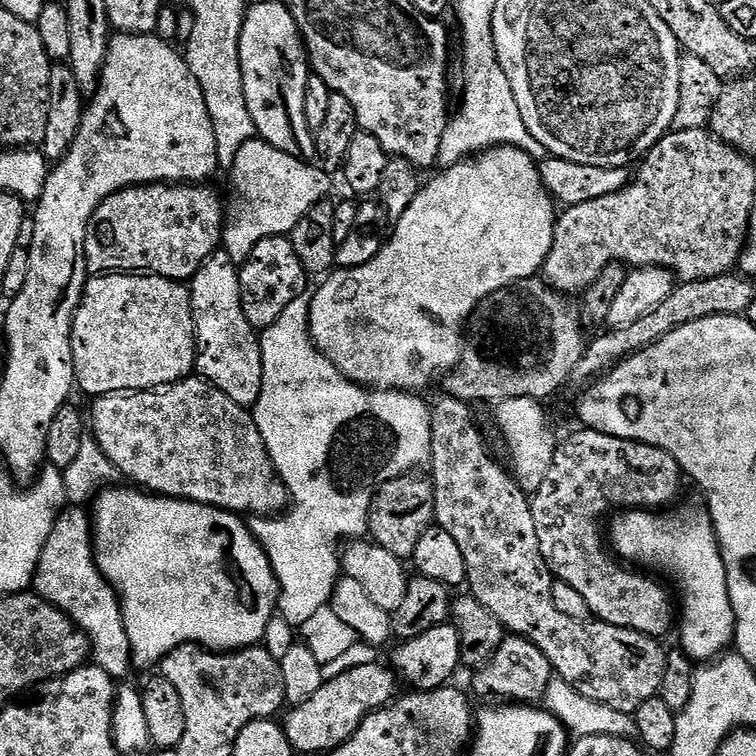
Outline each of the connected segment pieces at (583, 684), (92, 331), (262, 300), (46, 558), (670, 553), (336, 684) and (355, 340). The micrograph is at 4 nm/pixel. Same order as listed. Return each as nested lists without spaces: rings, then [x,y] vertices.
[[[443,398],[434,404],[432,411],[432,454],[430,457],[430,479],[436,489],[435,523],[458,542],[462,558],[466,558],[468,571],[467,587],[474,599],[490,610],[501,626],[513,636],[522,636],[536,644],[550,662],[553,673],[564,680],[578,694],[610,706],[619,712],[634,714],[642,702],[660,695],[662,678],[666,670],[666,648],[654,636],[647,636],[638,630],[626,630],[622,626],[610,626],[606,622],[589,618],[575,620],[566,618],[552,597],[552,571],[542,558],[538,546],[538,530],[534,530],[534,514],[530,496],[520,489],[513,473],[503,468],[492,457],[480,428],[476,425],[473,405],[462,400]]]
[[[96,274],[89,279],[84,286],[84,293],[80,299],[80,305],[76,311],[76,317],[72,323],[72,349],[74,350],[74,370],[76,371],[76,384],[82,391],[88,395],[88,398],[95,398],[98,396],[108,396],[112,392],[146,392],[154,388],[167,388],[178,383],[179,380],[187,380],[193,375],[196,368],[196,354],[198,351],[198,341],[196,339],[196,323],[192,317],[192,294],[191,291],[179,280],[167,280],[165,276],[153,276],[151,274]]]
[[[267,236],[250,250],[248,260],[245,264],[239,265],[240,270],[240,297],[242,298],[242,310],[250,322],[250,326],[257,330],[269,328],[278,318],[282,318],[282,310],[294,302],[309,287],[310,277],[308,271],[302,266],[298,254],[294,252],[294,246],[288,236]]]
[[[68,506],[60,513],[36,567],[34,591],[55,608],[61,608],[88,635],[95,663],[112,677],[121,678],[134,668],[130,638],[124,625],[124,609],[120,607],[115,588],[104,579],[96,564],[94,520],[84,511],[80,506]]]
[[[688,504],[685,508],[675,508],[671,510],[633,508],[617,511],[611,517],[612,528],[610,520],[610,548],[621,561],[632,566],[639,566],[661,577],[669,576],[676,583],[676,588],[680,591],[681,598],[684,599],[684,621],[681,624],[679,621],[678,624],[680,640],[684,643],[681,644],[683,651],[687,652],[693,661],[713,661],[733,647],[737,636],[736,614],[731,602],[731,590],[728,588],[726,566],[722,562],[722,550],[707,507],[700,505],[699,508],[696,504]]]
[[[384,662],[355,667],[332,681],[324,682],[316,694],[295,705],[291,709],[292,713],[283,717],[284,733],[286,738],[290,738],[293,753],[332,753],[358,731],[367,716],[380,708],[387,708],[396,699],[396,684],[398,685],[398,677],[395,671]]]
[[[511,146],[490,148],[487,152],[481,152],[471,158],[461,160],[452,168],[444,168],[441,173],[441,176],[434,177],[429,184],[427,181],[421,187],[420,193],[401,211],[404,213],[401,214],[400,221],[397,222],[396,229],[392,232],[392,237],[389,240],[387,237],[386,242],[381,243],[379,254],[370,258],[370,262],[366,262],[366,266],[354,266],[333,271],[323,281],[325,284],[320,289],[315,289],[312,297],[308,327],[312,330],[312,340],[316,344],[316,349],[322,352],[324,357],[346,379],[353,380],[356,384],[363,384],[366,388],[420,394],[423,393],[423,388],[431,386],[432,380],[439,381],[447,376],[460,363],[462,349],[466,343],[462,325],[475,312],[477,306],[487,296],[506,286],[516,284],[520,280],[533,279],[543,269],[546,258],[550,254],[550,246],[554,242],[558,208],[552,195],[544,189],[540,169],[533,156],[526,154],[520,148]]]

